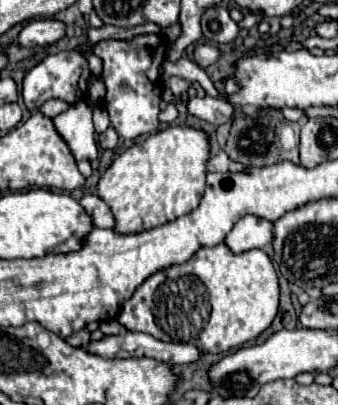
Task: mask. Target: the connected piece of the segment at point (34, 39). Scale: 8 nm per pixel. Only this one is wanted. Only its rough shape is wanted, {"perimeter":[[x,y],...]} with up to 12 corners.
{"perimeter":[[36,19],[22,27],[20,47],[44,47],[64,37],[64,23]]}

